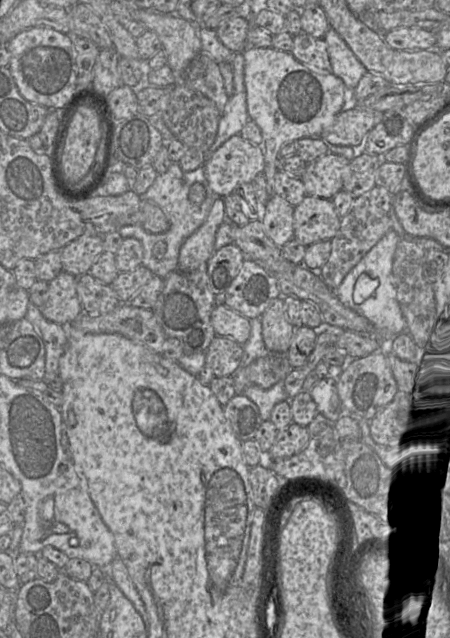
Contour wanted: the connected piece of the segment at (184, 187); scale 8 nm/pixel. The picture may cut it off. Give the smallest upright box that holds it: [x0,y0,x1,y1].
[118,162,222,279]

